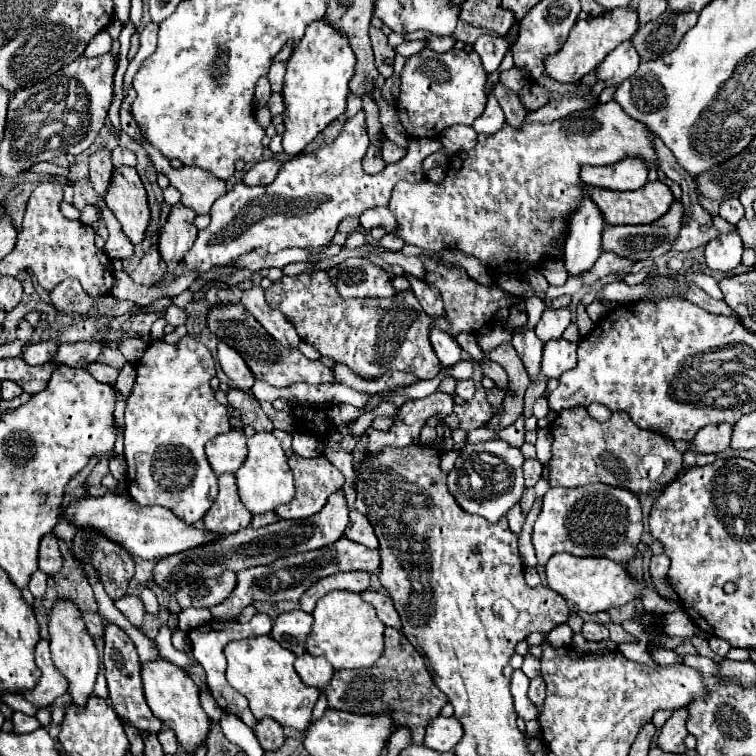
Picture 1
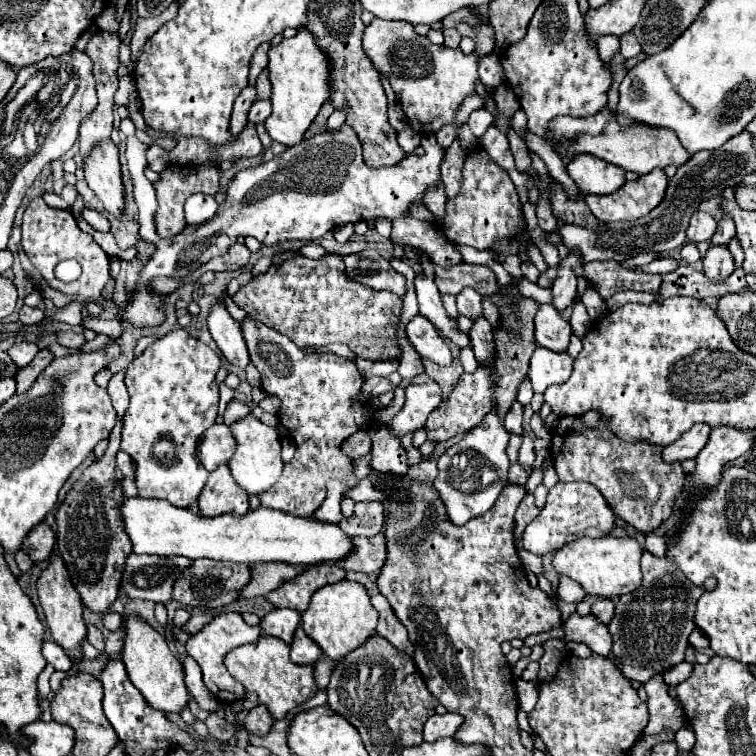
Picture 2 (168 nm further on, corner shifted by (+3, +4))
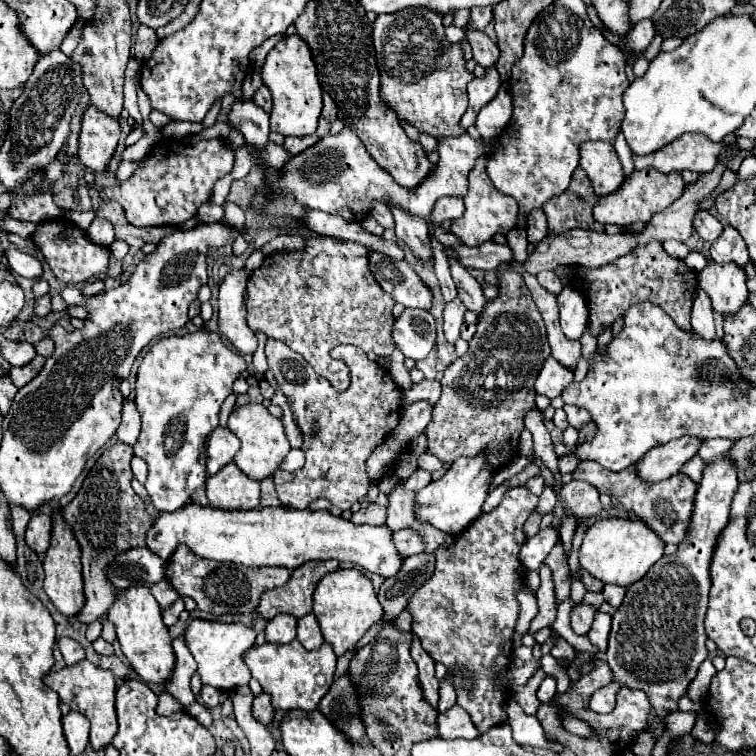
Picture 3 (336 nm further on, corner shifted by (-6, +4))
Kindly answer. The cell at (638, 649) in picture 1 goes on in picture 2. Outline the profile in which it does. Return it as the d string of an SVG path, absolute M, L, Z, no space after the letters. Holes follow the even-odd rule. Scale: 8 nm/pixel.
M657 673L645 683L647 691L647 703L649 703L649 723L645 727L645 733L657 735L663 731L677 733L681 727L685 727L685 717L677 701L667 693L667 685L663 681L663 675Z

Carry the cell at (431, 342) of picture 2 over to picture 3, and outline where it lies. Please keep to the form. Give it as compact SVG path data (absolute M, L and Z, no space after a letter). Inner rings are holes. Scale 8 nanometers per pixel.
M404 309L392 327L396 349L414 361L424 359L436 345L434 317L424 309Z

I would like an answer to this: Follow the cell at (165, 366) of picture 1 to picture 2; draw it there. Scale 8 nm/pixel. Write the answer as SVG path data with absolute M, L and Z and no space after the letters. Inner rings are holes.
M177 329L177 331L171 331L167 335L163 335L161 339L157 339L153 345L149 345L145 349L145 353L137 359L133 359L129 365L127 365L127 375L125 375L125 385L129 389L129 397L131 397L131 403L129 403L129 409L125 411L123 415L123 439L121 439L121 451L125 451L133 461L135 461L135 481L137 481L137 491L139 491L139 497L153 497L153 499L165 499L169 501L171 505L177 505L177 507L183 507L187 509L189 505L193 505L205 483L207 483L207 477L209 477L209 471L203 467L203 463L199 461L197 457L197 441L201 437L203 431L207 431L211 425L215 425L215 419L217 419L217 407L219 407L219 385L215 383L215 373L219 371L219 357L199 339L191 337L185 329Z

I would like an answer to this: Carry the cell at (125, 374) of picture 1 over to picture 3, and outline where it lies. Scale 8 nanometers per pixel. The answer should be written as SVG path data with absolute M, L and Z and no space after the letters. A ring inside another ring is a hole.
M124 401L124 409L122 409L122 423L116 431L118 439L128 443L128 445L134 445L138 435L140 435L140 415L136 411L136 405L132 401Z

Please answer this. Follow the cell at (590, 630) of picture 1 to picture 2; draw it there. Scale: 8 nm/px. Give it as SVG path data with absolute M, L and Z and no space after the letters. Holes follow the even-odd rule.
M601 599L601 601L597 601L597 603L593 603L593 607L591 607L591 615L595 617L595 619L599 619L601 623L609 623L609 619L613 617L613 611L615 611L615 607L613 607L613 603L609 601L609 599Z

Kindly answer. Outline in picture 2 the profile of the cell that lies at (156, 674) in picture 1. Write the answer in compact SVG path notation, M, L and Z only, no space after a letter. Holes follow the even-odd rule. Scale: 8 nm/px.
M129 617L125 621L123 663L127 667L129 679L153 709L163 713L181 713L189 705L189 689L185 685L185 671L181 661L169 651L165 637L139 617Z

